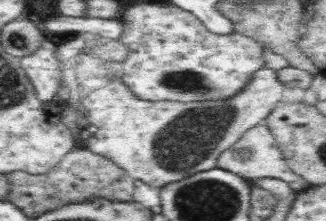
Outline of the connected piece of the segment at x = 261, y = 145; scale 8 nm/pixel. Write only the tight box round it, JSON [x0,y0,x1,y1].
[215,123,310,192]

